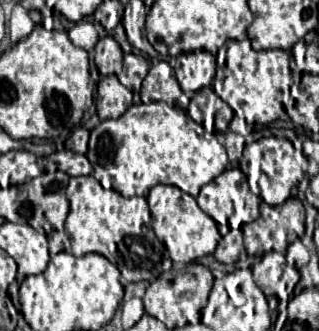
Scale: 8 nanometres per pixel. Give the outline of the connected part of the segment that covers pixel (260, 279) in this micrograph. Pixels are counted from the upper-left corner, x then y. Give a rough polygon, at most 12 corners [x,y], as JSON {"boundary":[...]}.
{"boundary":[[269,251],[253,265],[253,277],[267,297],[275,295],[285,255]]}

